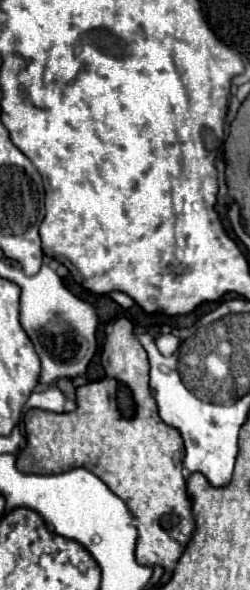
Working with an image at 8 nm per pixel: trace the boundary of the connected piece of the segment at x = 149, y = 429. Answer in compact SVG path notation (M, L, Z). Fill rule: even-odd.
M119 318L113 324L103 344L103 368L107 376L101 382L77 388L75 412L51 414L49 430L45 410L27 412L27 448L17 456L17 468L25 474L61 474L79 466L91 470L127 504L131 514L139 518L139 564L177 564L195 530L183 478L185 448L181 434L173 426L167 426L157 414L155 398L149 392L149 358L133 334L131 320ZM115 382L127 384L133 392L137 414L131 420L119 414Z

